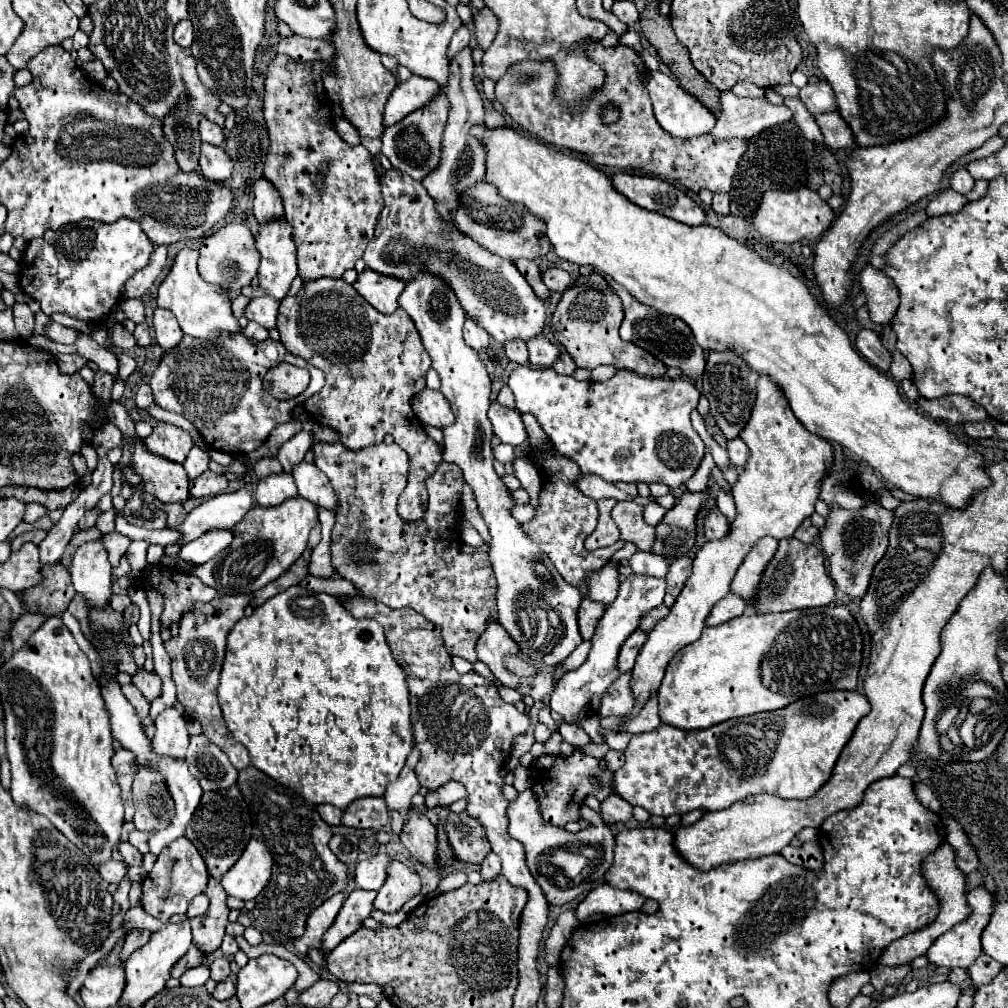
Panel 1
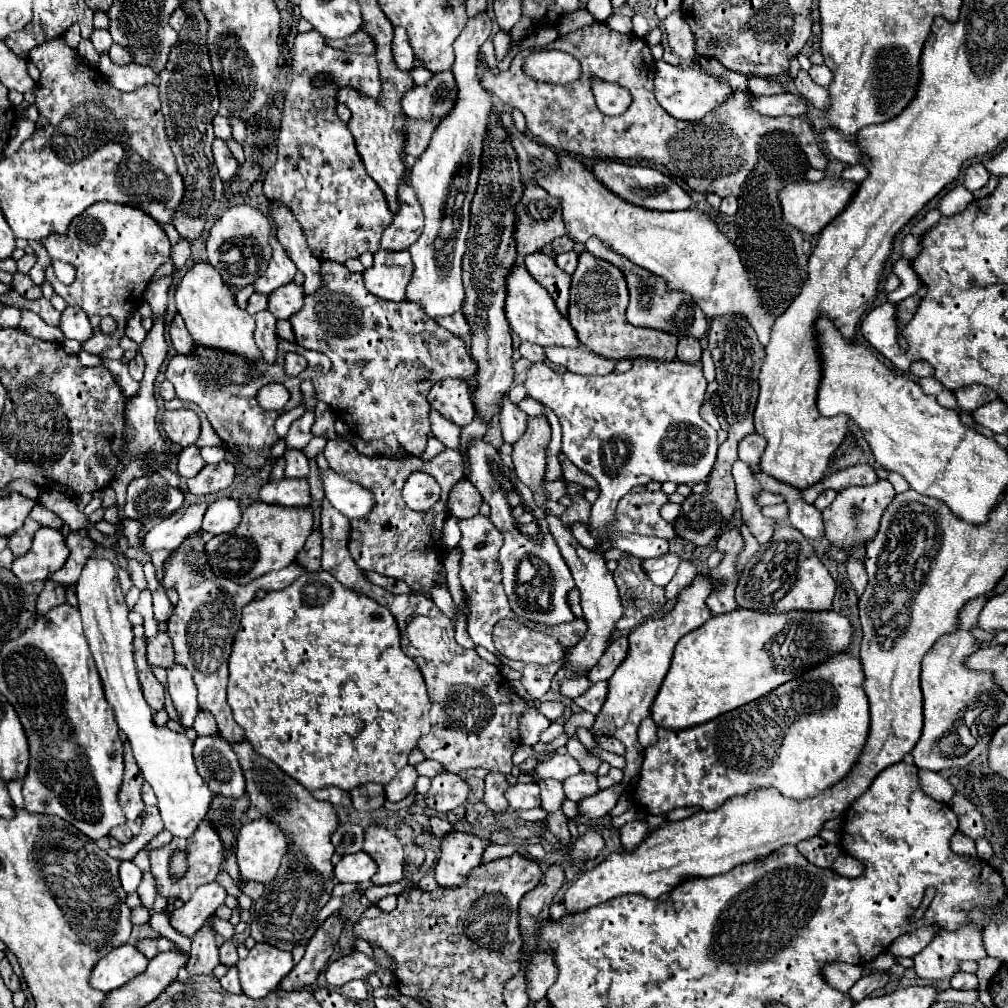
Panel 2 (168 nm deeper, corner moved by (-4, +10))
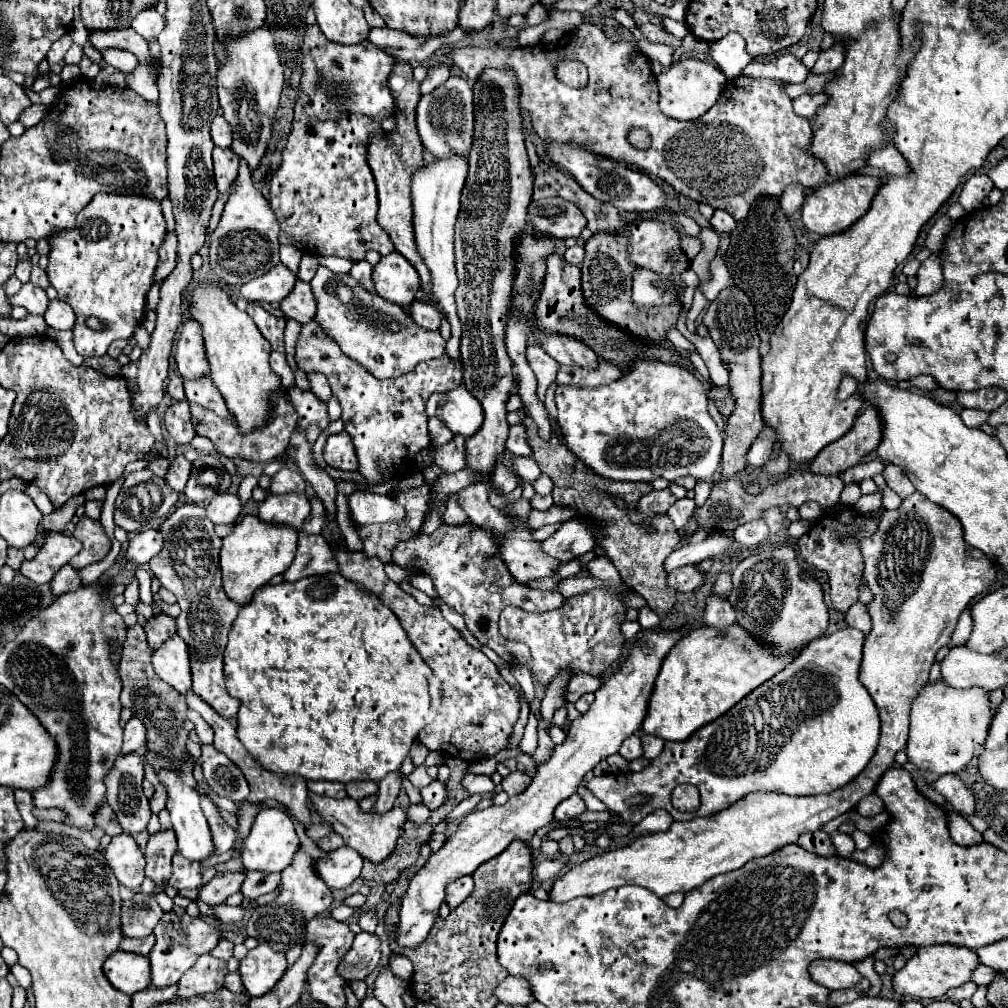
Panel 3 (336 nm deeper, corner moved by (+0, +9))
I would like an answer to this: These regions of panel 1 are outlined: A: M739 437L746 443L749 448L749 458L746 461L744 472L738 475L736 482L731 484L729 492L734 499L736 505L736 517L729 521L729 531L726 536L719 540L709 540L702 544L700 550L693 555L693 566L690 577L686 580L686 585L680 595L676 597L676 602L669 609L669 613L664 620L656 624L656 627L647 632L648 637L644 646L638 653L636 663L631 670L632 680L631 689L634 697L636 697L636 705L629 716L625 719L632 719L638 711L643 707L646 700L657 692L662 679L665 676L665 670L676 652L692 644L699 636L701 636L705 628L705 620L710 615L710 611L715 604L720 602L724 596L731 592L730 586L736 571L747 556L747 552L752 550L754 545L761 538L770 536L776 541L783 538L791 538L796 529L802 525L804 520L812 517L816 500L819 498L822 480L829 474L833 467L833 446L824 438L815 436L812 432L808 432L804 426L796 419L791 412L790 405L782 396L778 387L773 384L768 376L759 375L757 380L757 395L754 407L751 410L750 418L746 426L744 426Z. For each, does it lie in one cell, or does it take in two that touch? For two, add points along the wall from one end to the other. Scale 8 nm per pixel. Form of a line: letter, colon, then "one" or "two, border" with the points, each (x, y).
A: one

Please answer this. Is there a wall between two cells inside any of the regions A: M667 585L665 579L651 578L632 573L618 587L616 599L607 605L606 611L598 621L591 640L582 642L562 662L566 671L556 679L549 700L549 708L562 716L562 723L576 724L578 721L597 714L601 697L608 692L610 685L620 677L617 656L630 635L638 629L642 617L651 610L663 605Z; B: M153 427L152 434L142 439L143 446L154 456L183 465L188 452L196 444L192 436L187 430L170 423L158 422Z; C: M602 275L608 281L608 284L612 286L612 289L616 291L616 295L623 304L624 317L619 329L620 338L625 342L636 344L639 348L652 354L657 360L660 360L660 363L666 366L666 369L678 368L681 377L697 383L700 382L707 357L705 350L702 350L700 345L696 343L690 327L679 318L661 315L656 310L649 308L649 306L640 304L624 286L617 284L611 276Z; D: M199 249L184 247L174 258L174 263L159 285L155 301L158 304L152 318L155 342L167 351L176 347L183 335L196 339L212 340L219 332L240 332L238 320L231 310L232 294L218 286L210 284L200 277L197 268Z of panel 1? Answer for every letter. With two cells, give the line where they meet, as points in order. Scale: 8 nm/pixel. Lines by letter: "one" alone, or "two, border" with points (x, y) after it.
A: two, border (591, 640), (584, 661), (577, 668), (566, 672)
B: one
C: one
D: two, border (157, 308), (167, 309), (177, 319), (183, 334)

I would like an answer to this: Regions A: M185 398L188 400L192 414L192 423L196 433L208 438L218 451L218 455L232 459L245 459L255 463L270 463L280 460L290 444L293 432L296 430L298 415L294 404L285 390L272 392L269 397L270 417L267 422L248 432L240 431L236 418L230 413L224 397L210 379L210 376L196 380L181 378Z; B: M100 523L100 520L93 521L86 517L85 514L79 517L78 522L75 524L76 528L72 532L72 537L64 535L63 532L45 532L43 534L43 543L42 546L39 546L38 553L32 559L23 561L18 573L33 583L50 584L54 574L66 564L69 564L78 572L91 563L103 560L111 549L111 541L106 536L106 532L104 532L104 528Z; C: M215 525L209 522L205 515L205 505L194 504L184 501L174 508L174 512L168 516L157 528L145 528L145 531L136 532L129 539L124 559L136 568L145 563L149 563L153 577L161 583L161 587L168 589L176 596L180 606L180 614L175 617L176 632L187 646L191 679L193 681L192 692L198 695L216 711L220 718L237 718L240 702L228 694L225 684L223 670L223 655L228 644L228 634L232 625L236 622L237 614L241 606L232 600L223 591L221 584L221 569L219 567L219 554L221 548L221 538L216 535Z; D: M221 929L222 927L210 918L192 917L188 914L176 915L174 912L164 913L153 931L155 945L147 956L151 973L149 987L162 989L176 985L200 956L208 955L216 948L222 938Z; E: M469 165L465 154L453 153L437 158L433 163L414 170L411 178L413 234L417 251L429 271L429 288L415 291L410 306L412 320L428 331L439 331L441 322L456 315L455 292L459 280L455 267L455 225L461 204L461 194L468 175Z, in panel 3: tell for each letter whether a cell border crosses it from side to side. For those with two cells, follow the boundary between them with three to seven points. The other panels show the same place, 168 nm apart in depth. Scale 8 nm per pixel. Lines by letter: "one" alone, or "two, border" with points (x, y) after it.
A: one
B: two, border (72, 536), (80, 542), (81, 548), (69, 563)
C: two, border (158, 527), (163, 539), (163, 546), (149, 562)
D: one
E: two, border (413, 302), (430, 302), (435, 304), (445, 317)

